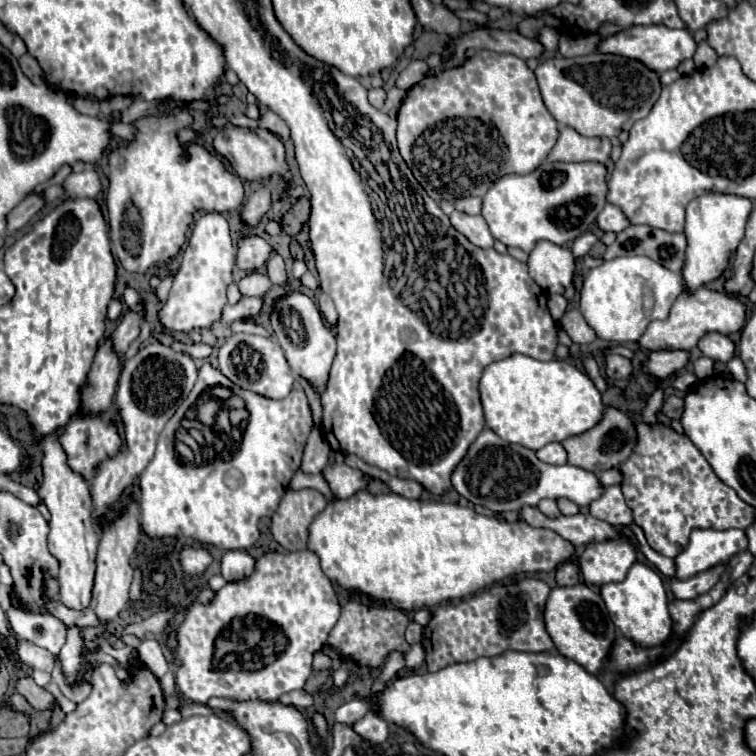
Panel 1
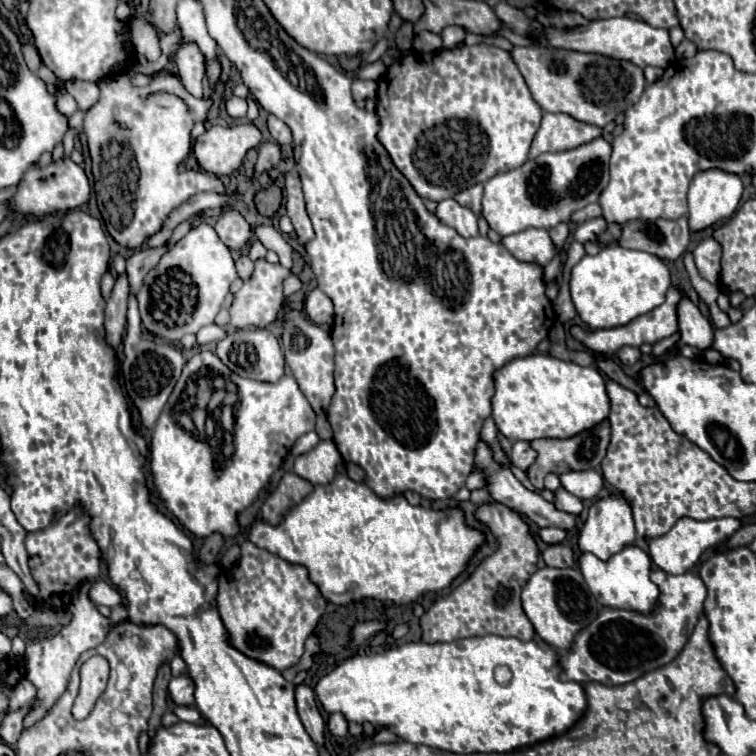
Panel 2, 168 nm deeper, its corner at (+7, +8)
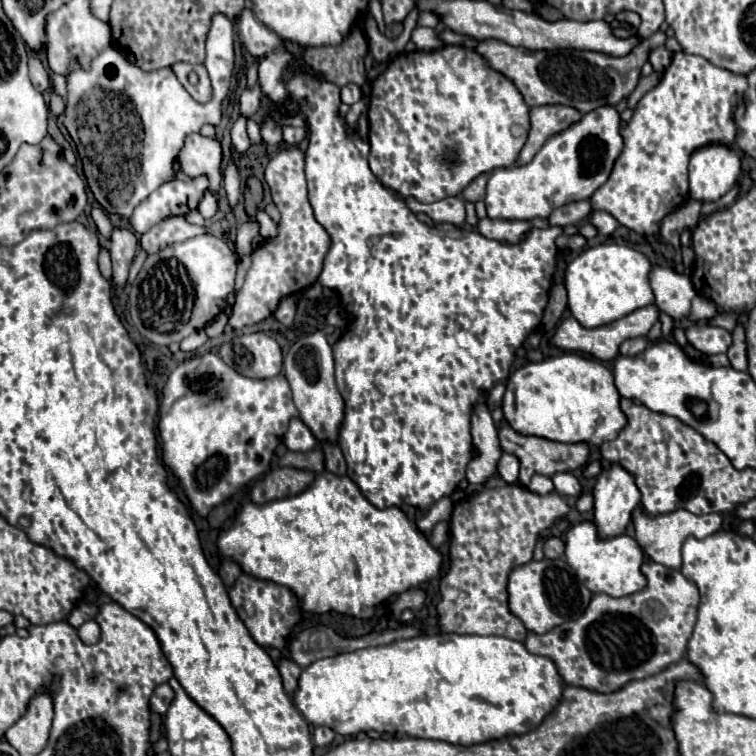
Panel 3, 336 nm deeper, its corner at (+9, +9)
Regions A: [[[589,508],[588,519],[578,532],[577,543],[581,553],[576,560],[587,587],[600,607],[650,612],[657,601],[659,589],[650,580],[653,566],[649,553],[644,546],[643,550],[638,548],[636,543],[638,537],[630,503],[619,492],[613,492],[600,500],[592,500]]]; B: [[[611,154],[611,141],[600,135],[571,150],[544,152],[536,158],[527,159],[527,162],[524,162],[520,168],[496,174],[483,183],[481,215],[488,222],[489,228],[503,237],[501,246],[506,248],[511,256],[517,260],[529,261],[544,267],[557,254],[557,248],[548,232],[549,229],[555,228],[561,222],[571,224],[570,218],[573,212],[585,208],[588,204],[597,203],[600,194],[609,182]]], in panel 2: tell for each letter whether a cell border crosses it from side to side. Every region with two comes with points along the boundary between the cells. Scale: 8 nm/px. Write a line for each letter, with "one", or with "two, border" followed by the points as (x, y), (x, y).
A: two, border (635, 543), (633, 542), (622, 547), (605, 560), (590, 551), (583, 551), (581, 553)
B: two, border (548, 230), (542, 227), (526, 227), (502, 236)

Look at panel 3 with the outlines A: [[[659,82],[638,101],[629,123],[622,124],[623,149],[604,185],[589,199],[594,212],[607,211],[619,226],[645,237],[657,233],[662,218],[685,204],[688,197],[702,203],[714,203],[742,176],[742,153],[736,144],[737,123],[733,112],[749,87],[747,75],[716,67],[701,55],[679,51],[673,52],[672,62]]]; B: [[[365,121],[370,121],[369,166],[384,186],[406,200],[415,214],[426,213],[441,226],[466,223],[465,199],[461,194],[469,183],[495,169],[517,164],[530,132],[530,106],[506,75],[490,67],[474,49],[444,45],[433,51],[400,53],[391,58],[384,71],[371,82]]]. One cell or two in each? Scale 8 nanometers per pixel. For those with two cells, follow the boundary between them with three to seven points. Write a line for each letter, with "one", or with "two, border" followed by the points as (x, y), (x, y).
A: two, border (740, 153), (722, 144), (708, 144), (698, 148), (688, 159), (688, 196)
B: two, border (460, 196), (455, 194), (426, 203), (420, 202), (411, 196), (405, 199)

